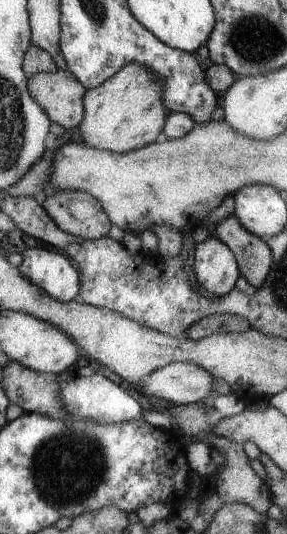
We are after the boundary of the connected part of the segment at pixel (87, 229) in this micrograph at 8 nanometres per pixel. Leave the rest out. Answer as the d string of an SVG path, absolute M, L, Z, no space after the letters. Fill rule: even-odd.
M71 189L47 192L44 209L55 224L66 233L87 240L107 238L111 222L99 200L94 202L89 194L81 196Z

